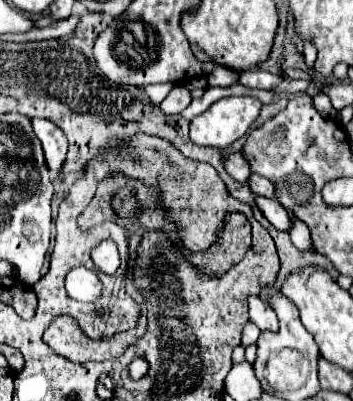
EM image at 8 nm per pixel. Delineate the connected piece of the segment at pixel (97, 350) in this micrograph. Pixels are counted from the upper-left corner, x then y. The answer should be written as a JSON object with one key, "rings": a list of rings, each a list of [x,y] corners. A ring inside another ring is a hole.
{"rings":[[[143,314],[138,320],[138,327],[132,329],[132,331],[126,331],[126,333],[118,333],[110,339],[102,339],[102,341],[92,341],[88,339],[78,327],[76,323],[72,323],[72,317],[56,317],[52,321],[52,325],[45,330],[43,334],[43,341],[46,345],[50,346],[50,349],[56,353],[56,355],[63,356],[72,361],[72,363],[86,363],[86,361],[106,361],[106,359],[116,359],[120,357],[132,343],[136,343],[144,333],[146,333],[147,318]]]}

